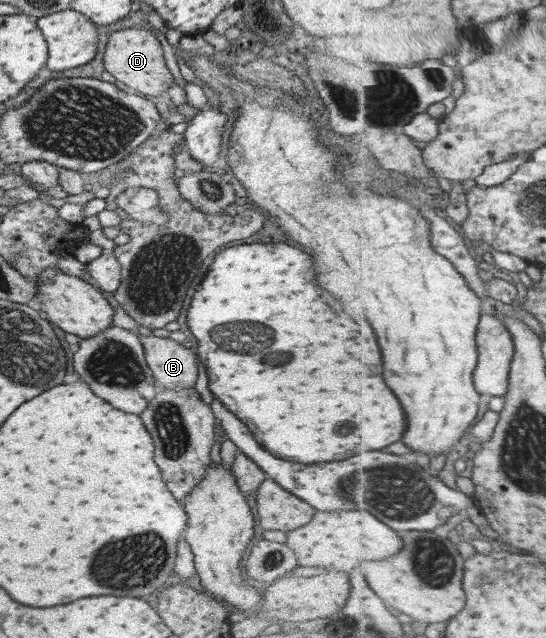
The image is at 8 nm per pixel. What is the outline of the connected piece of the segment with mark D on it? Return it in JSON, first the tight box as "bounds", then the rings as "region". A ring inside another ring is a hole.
{"bounds":[102,28,172,96],"region":[[[128,28],[108,34],[102,58],[104,70],[140,96],[160,96],[171,86],[172,77],[165,63],[159,40],[147,29]]]}

